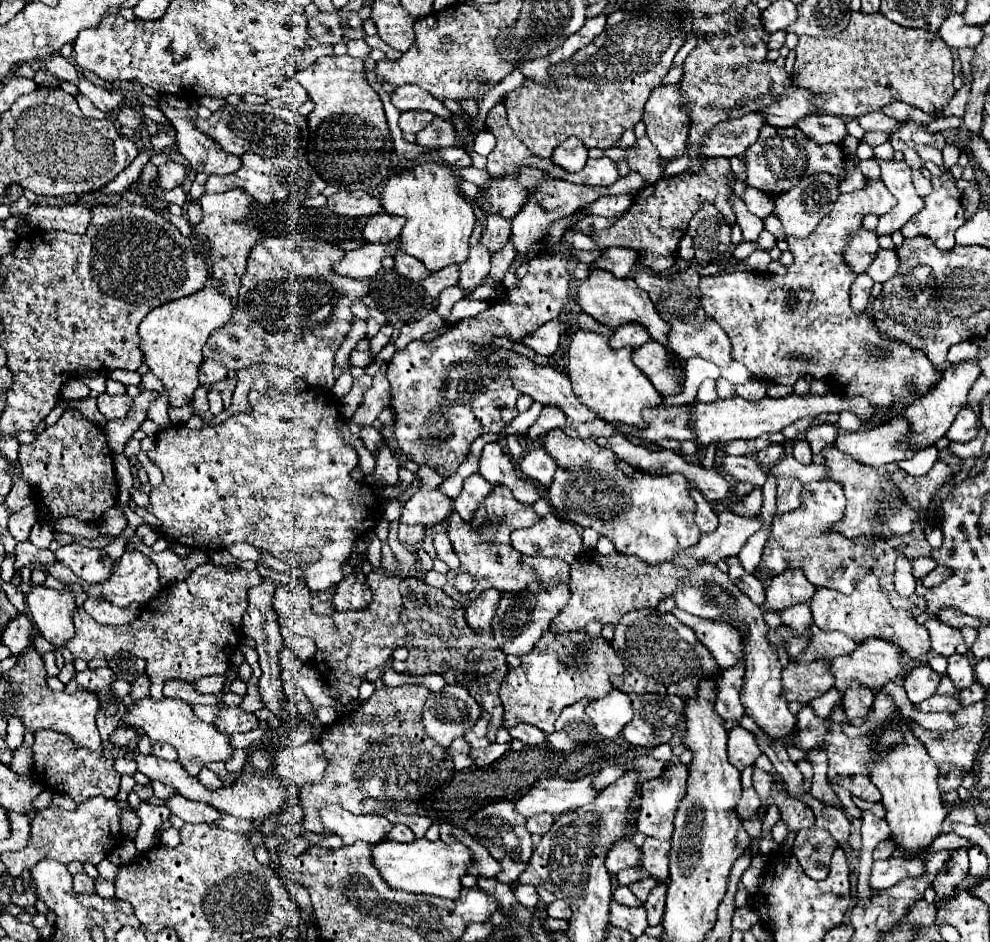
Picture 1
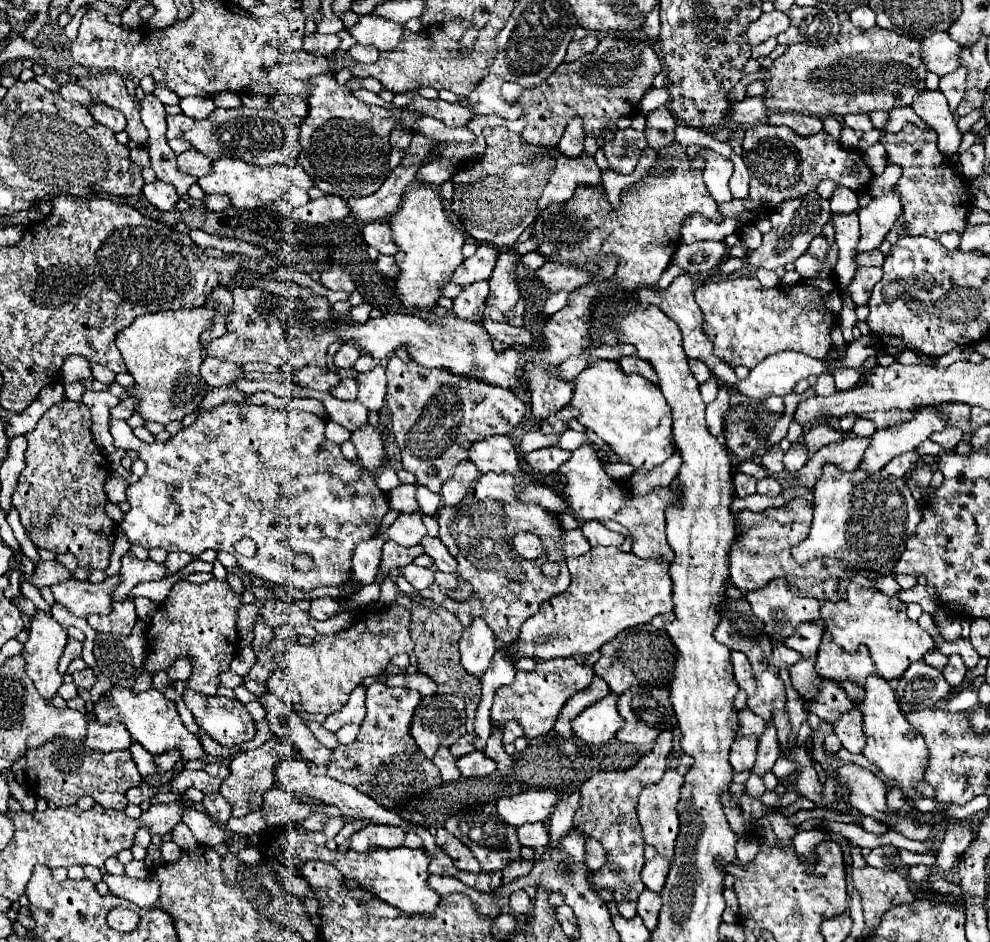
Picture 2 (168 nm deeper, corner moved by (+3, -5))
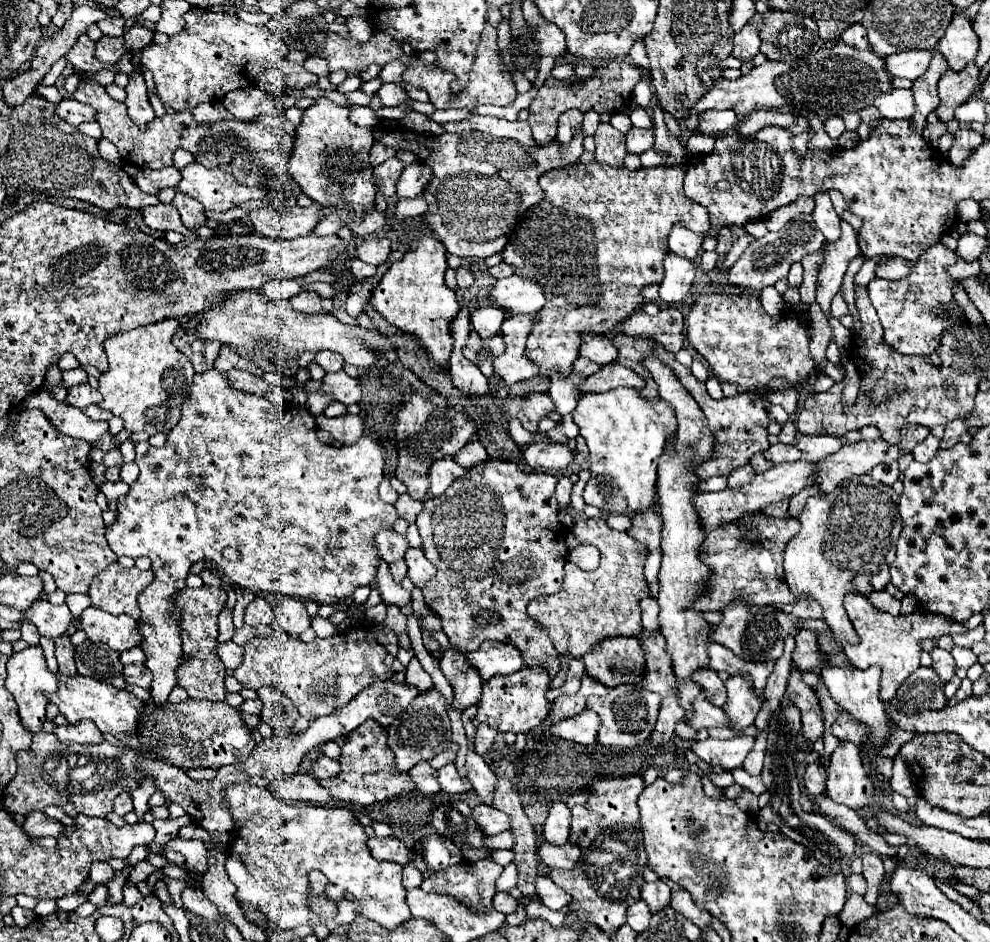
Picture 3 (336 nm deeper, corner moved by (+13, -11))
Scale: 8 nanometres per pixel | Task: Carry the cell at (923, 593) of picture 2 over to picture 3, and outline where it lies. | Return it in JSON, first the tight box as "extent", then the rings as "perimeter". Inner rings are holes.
{"extent":[867,590,901,616],"perimeter":[[[887,590],[869,594],[867,598],[869,598],[869,602],[871,602],[875,608],[879,608],[879,610],[883,610],[883,612],[889,612],[889,614],[895,614],[895,616],[901,614],[901,600],[893,598]]]}

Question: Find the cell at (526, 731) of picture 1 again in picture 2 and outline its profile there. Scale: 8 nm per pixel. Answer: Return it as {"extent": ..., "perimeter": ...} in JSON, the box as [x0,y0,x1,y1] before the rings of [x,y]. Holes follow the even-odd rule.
{"extent":[501,722,523,744],"perimeter":[[[507,722],[507,724],[501,728],[501,732],[503,732],[503,744],[511,744],[511,742],[515,742],[519,736],[523,736],[521,726],[519,726],[517,722]]]}

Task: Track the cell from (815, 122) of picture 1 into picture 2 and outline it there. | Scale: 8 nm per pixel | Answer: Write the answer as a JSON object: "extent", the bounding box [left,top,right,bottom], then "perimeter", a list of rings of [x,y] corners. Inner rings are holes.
{"extent":[767,112,823,136],"perimeter":[[[777,112],[767,116],[767,124],[771,126],[789,126],[793,132],[801,134],[801,136],[809,136],[813,132],[823,130],[823,124],[819,118],[815,116],[807,116],[807,114],[795,114],[795,112]]]}

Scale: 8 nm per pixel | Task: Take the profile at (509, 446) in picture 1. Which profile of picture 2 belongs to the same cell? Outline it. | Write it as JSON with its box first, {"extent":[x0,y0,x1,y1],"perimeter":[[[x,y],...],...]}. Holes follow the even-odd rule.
{"extent":[521,428,561,452],"perimeter":[[[537,428],[535,430],[529,430],[523,440],[521,440],[521,452],[531,452],[531,450],[537,450],[537,448],[545,448],[545,446],[557,446],[561,440],[561,434],[543,434],[539,432]]]}

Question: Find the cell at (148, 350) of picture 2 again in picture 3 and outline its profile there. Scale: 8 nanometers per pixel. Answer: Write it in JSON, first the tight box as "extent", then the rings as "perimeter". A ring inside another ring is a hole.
{"extent":[99,318,195,432],"perimeter":[[[167,318],[155,324],[139,326],[127,332],[119,332],[103,342],[109,370],[99,376],[99,392],[103,396],[101,408],[111,410],[125,420],[129,432],[171,432],[179,422],[181,406],[191,392],[195,370],[191,362],[171,344],[171,338],[179,330],[179,320]]]}

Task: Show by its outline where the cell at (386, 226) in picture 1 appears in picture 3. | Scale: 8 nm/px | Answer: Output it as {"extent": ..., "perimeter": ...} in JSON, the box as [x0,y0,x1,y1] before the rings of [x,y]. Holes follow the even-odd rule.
{"extent":[357,236,391,266],"perimeter":[[[369,236],[369,238],[363,238],[357,246],[357,258],[367,264],[373,264],[373,266],[381,266],[383,262],[387,262],[389,254],[391,254],[389,238]]]}

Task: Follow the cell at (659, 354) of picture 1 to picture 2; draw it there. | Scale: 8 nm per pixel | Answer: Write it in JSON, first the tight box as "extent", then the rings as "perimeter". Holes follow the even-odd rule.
{"extent":[619,356,659,384],"perimeter":[[[623,356],[623,358],[619,358],[619,366],[621,366],[621,370],[623,370],[625,374],[641,374],[641,376],[645,376],[647,380],[651,380],[653,384],[659,382],[653,366],[651,366],[649,362],[645,362],[645,360],[637,358],[637,356]]]}

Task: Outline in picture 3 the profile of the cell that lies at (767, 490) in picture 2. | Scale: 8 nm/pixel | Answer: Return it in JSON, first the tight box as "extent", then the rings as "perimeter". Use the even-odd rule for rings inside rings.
{"extent":[763,500,789,518],"perimeter":[[[781,500],[781,502],[775,502],[771,506],[765,506],[763,512],[767,512],[769,516],[779,516],[779,518],[787,518],[787,508],[789,508],[789,500]]]}

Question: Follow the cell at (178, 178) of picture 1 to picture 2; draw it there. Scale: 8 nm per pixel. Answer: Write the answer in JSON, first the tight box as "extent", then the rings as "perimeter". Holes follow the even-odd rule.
{"extent":[143,180,179,210],"perimeter":[[[157,180],[153,184],[145,184],[143,196],[159,210],[173,210],[175,204],[179,202],[179,196],[177,196],[173,184],[165,184],[161,180]]]}

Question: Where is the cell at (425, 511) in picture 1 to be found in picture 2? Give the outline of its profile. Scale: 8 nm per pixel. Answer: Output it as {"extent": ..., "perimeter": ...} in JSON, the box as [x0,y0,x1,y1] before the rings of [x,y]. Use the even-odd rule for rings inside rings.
{"extent":[385,512,427,546],"perimeter":[[[421,512],[417,514],[399,514],[397,520],[385,530],[387,540],[397,542],[399,546],[415,546],[427,534],[425,524],[421,522]]]}

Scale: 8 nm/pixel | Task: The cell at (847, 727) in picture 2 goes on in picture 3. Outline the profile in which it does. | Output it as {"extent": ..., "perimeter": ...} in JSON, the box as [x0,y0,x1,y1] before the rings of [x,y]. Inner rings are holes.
{"extent":[827,740,875,810],"perimeter":[[[841,740],[829,760],[827,796],[853,810],[861,810],[873,802],[875,788],[869,772],[863,768],[859,746]]]}

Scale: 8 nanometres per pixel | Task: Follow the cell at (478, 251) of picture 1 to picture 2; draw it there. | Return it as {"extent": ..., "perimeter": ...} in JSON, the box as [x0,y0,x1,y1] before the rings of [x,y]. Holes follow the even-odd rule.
{"extent":[453,282,489,322],"perimeter":[[[477,282],[477,284],[465,286],[463,292],[459,294],[459,298],[453,300],[453,314],[461,320],[477,322],[477,308],[485,302],[487,290],[489,290],[487,282]]]}

